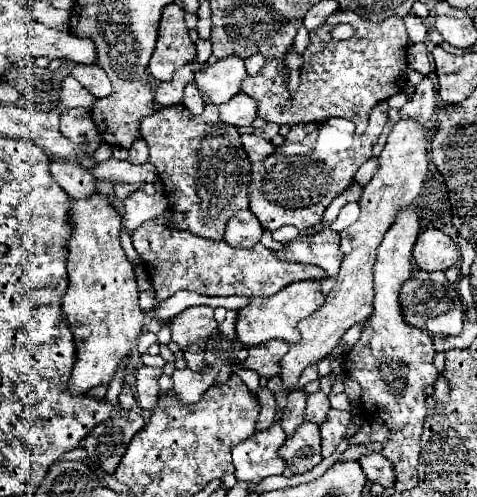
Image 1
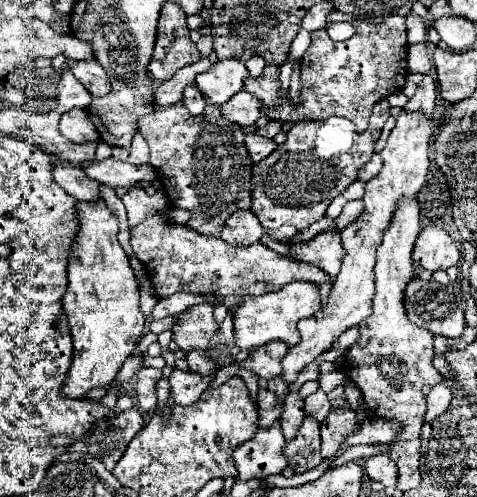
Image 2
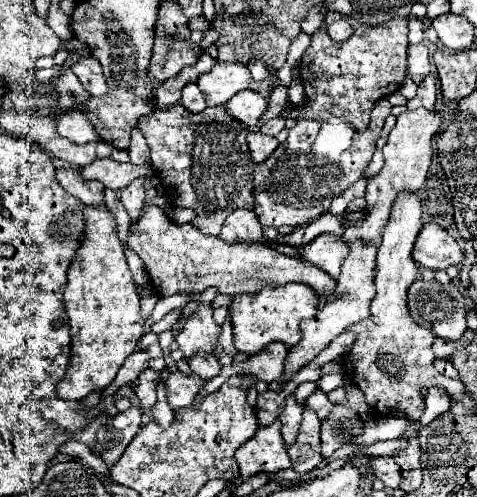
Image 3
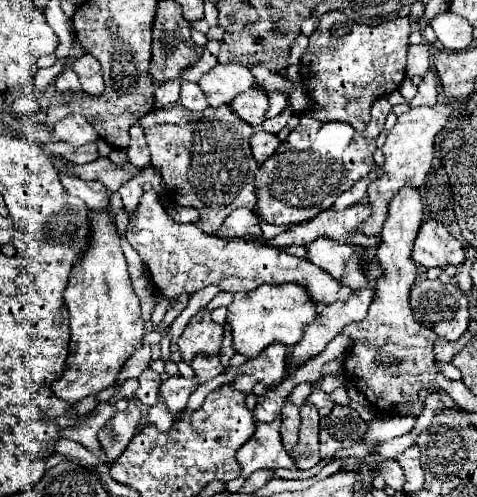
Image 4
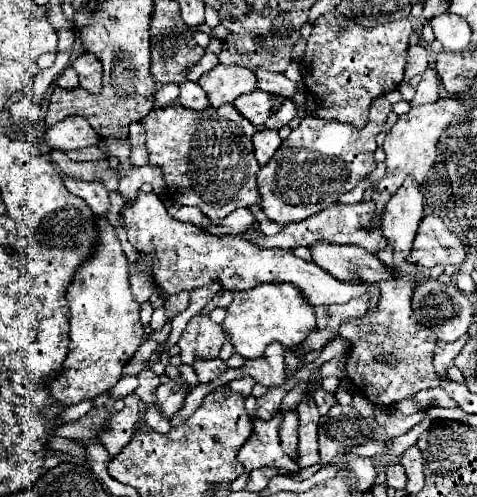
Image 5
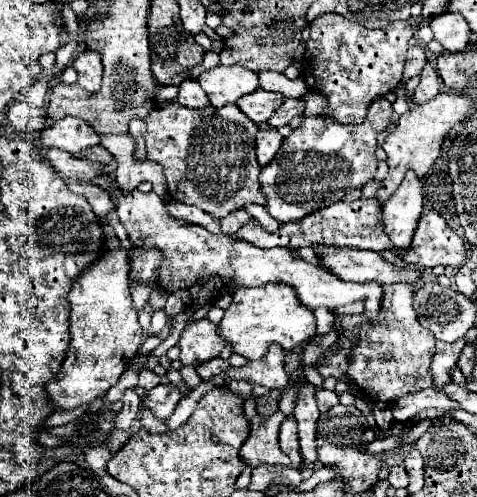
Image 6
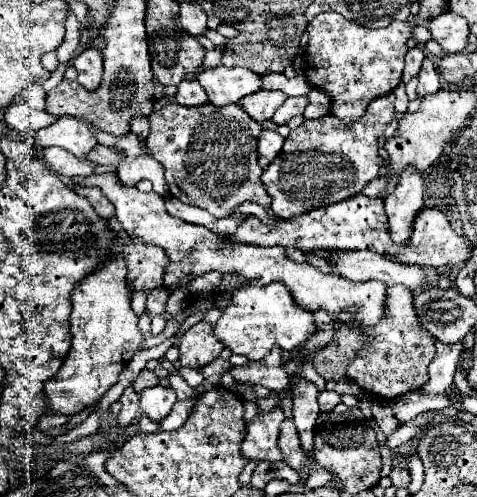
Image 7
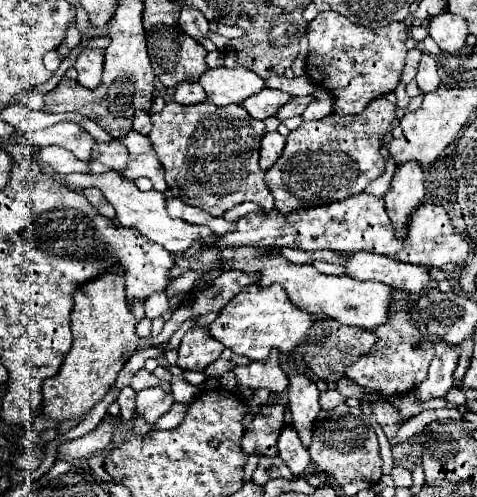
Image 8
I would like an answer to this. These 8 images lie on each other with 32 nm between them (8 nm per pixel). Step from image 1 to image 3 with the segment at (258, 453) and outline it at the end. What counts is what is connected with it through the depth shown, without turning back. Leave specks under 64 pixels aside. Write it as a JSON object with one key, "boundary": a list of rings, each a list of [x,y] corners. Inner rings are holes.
{"boundary":[[[280,420],[270,426],[260,426],[252,440],[244,442],[234,454],[240,470],[240,480],[256,474],[276,474],[278,470],[292,468],[286,454],[286,444],[280,434]]]}

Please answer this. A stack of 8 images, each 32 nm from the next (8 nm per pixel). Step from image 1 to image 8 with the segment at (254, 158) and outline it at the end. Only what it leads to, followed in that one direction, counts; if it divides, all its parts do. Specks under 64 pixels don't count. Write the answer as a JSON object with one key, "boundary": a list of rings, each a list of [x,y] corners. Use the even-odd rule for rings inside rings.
{"boundary":[[[264,132],[262,140],[260,140],[260,168],[268,170],[280,156],[280,152],[284,150],[286,138],[280,136],[278,132]]]}

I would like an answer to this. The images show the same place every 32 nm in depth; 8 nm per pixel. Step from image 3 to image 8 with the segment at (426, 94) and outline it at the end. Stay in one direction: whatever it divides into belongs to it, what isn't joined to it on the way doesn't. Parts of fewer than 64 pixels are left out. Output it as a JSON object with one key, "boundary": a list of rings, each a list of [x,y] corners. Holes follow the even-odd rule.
{"boundary":[[[428,54],[422,56],[420,66],[418,66],[418,74],[416,74],[416,82],[418,82],[418,88],[420,88],[422,94],[438,90],[442,78],[440,78],[440,72],[438,72],[438,64],[432,56],[428,56]]]}

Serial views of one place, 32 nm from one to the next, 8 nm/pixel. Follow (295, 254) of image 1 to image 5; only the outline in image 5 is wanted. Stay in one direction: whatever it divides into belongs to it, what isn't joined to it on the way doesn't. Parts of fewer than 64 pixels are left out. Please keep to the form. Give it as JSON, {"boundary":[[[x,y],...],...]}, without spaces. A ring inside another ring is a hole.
{"boundary":[[[316,242],[310,246],[312,262],[326,272],[330,272],[338,280],[348,280],[348,276],[360,276],[362,282],[376,284],[380,280],[388,280],[388,268],[380,264],[380,260],[366,252],[360,246],[338,246],[332,242]]]}

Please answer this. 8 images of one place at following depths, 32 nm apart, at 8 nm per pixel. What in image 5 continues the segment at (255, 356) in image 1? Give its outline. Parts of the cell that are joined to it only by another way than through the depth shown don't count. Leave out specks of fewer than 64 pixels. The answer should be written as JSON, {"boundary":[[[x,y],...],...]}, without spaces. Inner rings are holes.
{"boundary":[[[270,344],[264,350],[264,356],[256,360],[246,360],[244,366],[240,368],[228,368],[236,372],[236,378],[242,376],[252,376],[258,384],[272,388],[272,386],[282,386],[286,380],[286,364],[284,364],[284,352],[286,348],[282,344]]]}

